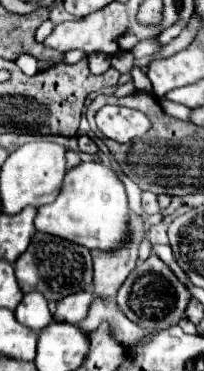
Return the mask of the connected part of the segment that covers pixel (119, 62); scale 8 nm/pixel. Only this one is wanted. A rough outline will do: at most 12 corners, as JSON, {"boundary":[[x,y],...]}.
{"boundary":[[132,52],[112,58],[112,66],[120,74],[128,74],[134,66]]}

